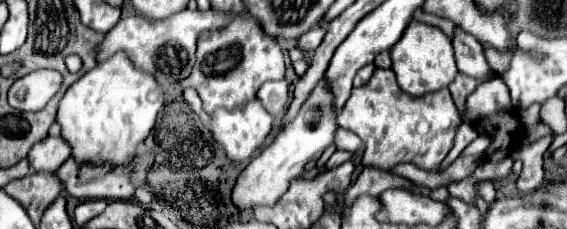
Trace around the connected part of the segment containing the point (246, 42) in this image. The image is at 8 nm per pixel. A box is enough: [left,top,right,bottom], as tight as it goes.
[183,17,285,115]

